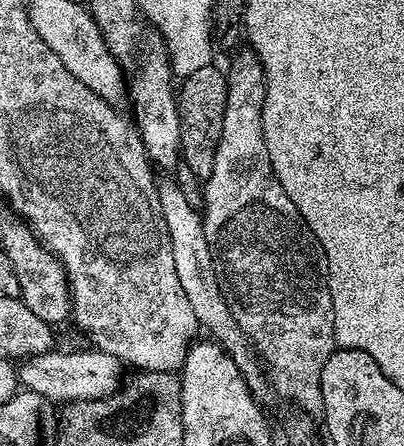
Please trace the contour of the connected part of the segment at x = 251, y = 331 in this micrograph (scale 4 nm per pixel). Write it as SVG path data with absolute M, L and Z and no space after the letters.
M252 52L241 54L237 58L237 63L233 66L233 71L228 71L229 87L227 88L227 112L223 112L223 136L219 136L219 148L215 148L215 169L211 171L211 176L204 179L204 205L203 217L205 219L205 231L207 232L207 244L211 248L211 260L215 264L217 279L221 282L221 291L225 297L227 308L231 308L231 316L239 324L239 328L248 336L253 343L254 350L257 351L264 369L267 371L268 381L290 402L293 406L298 406L300 413L305 416L320 415L323 411L323 388L321 387L321 377L323 376L323 364L333 355L337 346L335 340L335 312L331 304L331 288L329 287L329 265L327 256L319 244L319 240L311 232L311 228L303 220L299 208L291 204L291 196L283 192L283 184L275 176L271 168L271 156L267 156L267 144L263 140L263 104L265 103L265 70L261 66L257 55Z

